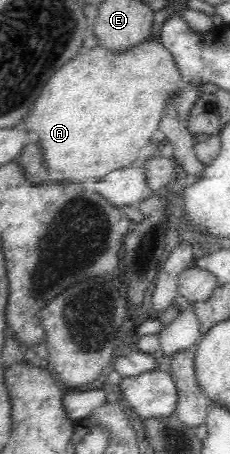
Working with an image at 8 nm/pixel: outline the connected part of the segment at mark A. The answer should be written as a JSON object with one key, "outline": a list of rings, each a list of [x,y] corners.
{"outline":[[[151,37],[148,41],[130,50],[124,50],[124,52],[110,52],[101,46],[96,46],[85,53],[82,52],[72,57],[68,62],[64,63],[62,68],[52,74],[46,86],[40,91],[39,97],[34,101],[35,105],[24,115],[18,127],[28,132],[28,136],[34,138],[34,141],[39,142],[40,149],[42,149],[43,164],[52,172],[60,172],[62,181],[78,185],[84,184],[86,180],[94,180],[96,182],[100,176],[104,176],[113,170],[128,167],[136,162],[140,149],[158,135],[158,123],[168,97],[181,87],[180,75],[172,55],[160,44],[159,37]]]}

